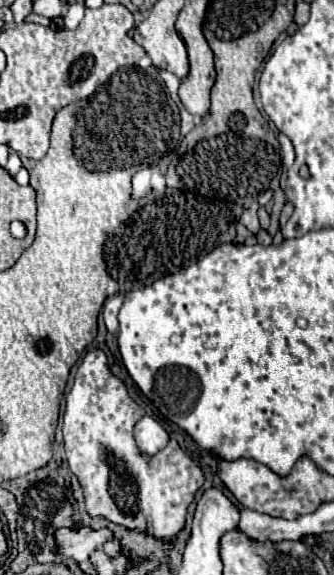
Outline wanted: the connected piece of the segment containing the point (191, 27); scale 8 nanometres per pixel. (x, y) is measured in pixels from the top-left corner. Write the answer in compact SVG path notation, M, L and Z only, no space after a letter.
M177 18L177 32L183 38L189 54L189 76L181 82L179 98L193 116L209 112L209 92L215 82L213 52L201 30L203 18Z

